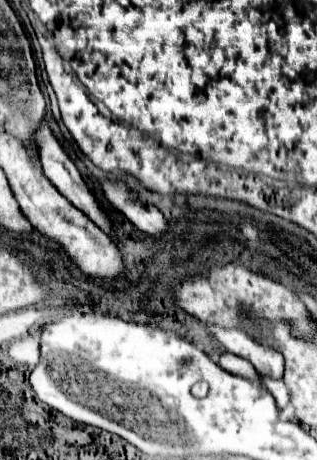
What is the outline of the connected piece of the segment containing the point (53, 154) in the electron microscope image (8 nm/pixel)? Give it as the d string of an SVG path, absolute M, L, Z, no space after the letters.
M43 123L41 125L41 129L35 133L35 137L37 137L37 143L39 143L39 155L41 155L41 167L43 167L43 171L45 171L45 175L49 177L49 181L59 189L59 193L63 193L63 197L67 197L67 201L73 205L73 207L77 207L79 211L83 211L103 233L107 233L107 235L111 235L113 233L113 223L111 223L111 219L109 219L109 215L107 215L107 211L97 203L97 199L93 197L93 193L87 189L87 185L85 185L85 181L83 181L83 177L81 177L81 173L77 171L77 167L75 167L75 163L67 157L67 153L61 149L61 145L59 145L59 141L53 137L53 133L51 133L51 129L47 127L47 123Z

